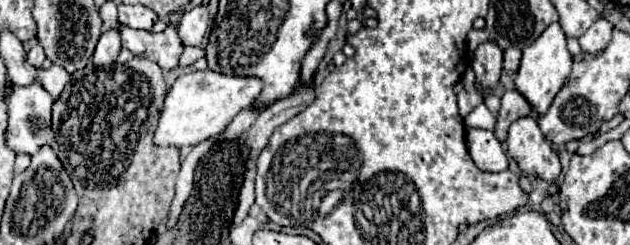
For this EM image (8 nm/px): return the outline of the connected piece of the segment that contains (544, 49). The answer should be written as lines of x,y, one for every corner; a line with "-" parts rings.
559,22
549,24
543,30
543,34
531,46
527,46
523,50
523,58
521,58
521,66
519,66
519,72
517,72
515,86
531,102
537,118
543,116
549,110
555,94
567,82
567,78
571,74
571,64
573,64
573,56
567,50
567,36
561,30

